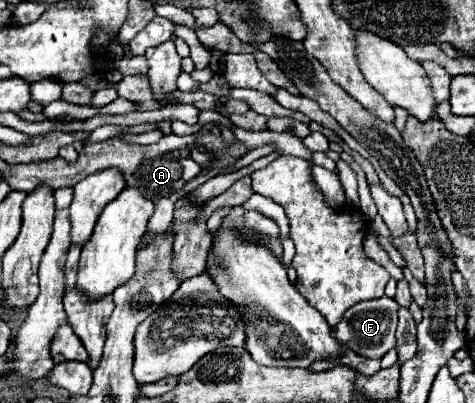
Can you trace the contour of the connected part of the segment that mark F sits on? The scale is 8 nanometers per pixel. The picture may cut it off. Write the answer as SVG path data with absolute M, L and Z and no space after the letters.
M389 297L361 301L345 311L341 323L335 329L335 337L343 345L347 345L351 351L355 351L357 355L363 355L367 359L381 359L387 351L391 351L395 347L397 311L399 311L399 305L395 303L395 299L389 299Z

